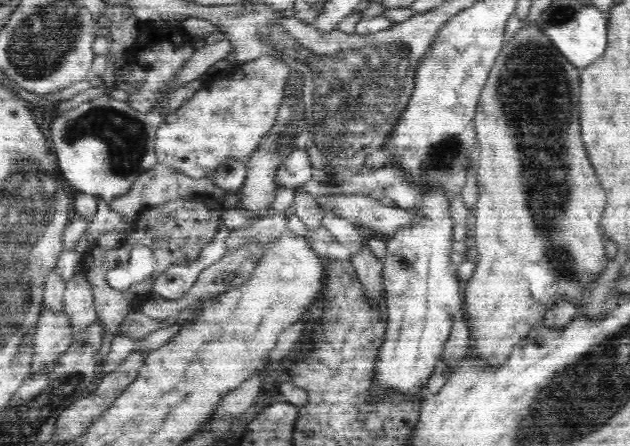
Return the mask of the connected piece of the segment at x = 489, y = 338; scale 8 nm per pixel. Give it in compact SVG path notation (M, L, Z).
M533 22L529 26L520 27L514 39L509 43L505 43L497 56L494 65L489 71L489 77L483 86L479 95L479 103L477 103L474 117L477 141L479 141L478 160L476 161L475 174L478 183L479 196L473 208L474 210L474 247L478 253L478 260L473 275L462 286L463 288L463 316L468 323L469 331L471 325L474 326L474 332L470 333L470 337L474 337L475 349L478 349L478 356L487 362L487 365L503 365L507 361L513 347L521 341L531 329L535 329L540 322L544 322L547 309L541 309L541 301L533 299L533 287L529 285L529 281L525 279L525 265L535 265L535 273L543 273L539 277L545 277L545 273L553 279L559 281L551 281L553 285L561 287L559 293L567 293L567 295L559 295L557 300L564 299L569 303L575 303L575 299L579 297L579 291L585 291L589 285L593 285L598 277L607 269L609 262L613 259L612 252L605 245L603 240L603 229L599 227L599 221L603 217L603 209L605 209L605 193L603 187L599 185L599 179L595 177L595 171L587 159L585 153L585 145L581 141L581 127L579 127L579 69L575 67L547 38L542 31L538 22Z

